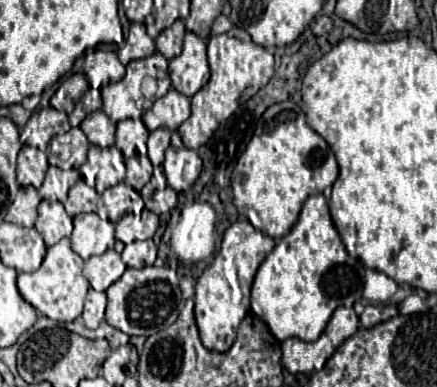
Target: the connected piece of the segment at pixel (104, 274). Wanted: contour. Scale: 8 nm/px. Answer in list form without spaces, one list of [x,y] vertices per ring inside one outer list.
[[[107,250],[99,256],[91,256],[85,266],[83,266],[83,274],[89,280],[91,288],[97,292],[107,290],[117,278],[121,278],[121,274],[127,270],[127,266],[121,260],[121,254],[117,254],[115,250]]]

